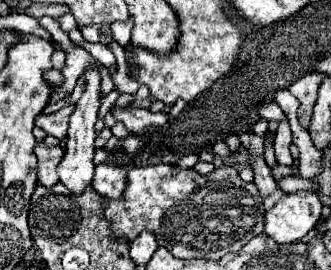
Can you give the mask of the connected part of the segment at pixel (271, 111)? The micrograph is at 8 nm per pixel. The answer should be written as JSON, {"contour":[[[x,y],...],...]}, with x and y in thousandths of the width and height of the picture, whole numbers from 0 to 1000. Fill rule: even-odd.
{"contour":[[[813,378],[813,385],[801,385],[795,400],[789,400],[789,430],[801,437],[801,444],[813,444],[813,452],[855,452],[861,444],[861,430],[855,430],[855,415],[849,415],[849,400],[831,385],[831,378]]]}

